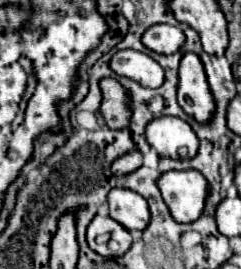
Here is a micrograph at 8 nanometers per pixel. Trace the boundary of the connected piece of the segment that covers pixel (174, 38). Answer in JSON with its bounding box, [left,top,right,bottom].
[141,24,185,54]

